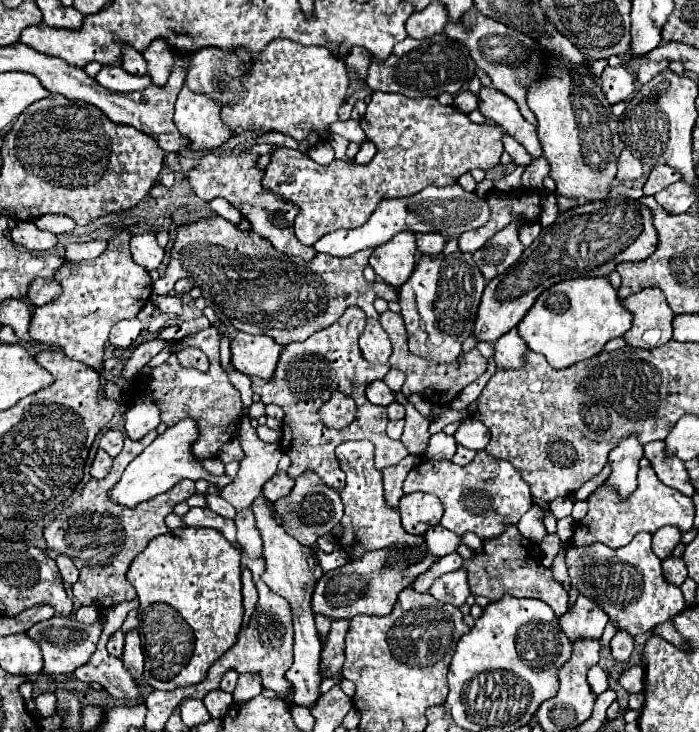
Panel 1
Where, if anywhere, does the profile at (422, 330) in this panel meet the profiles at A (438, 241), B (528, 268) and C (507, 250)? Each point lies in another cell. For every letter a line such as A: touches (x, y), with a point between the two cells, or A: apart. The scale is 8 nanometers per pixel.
A: touches (439, 254)
B: touches (477, 307)
C: touches (478, 268)

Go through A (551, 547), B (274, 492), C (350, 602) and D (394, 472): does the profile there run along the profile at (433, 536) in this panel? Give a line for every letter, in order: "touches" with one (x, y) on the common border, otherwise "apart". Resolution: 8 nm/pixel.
A: apart
B: apart
C: touches (428, 551)
D: apart

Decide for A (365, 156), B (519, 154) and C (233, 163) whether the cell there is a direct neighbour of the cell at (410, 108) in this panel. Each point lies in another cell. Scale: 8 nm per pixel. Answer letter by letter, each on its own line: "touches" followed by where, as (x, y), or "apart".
A: touches (372, 157)
B: touches (502, 143)
C: touches (285, 202)

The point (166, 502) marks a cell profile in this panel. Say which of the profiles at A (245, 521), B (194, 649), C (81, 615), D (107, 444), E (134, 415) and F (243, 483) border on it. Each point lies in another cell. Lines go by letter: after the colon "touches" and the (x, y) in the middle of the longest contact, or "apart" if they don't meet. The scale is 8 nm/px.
A: apart
B: touches (133, 560)
C: touches (92, 606)
D: touches (121, 448)
E: touches (141, 438)
F: apart

